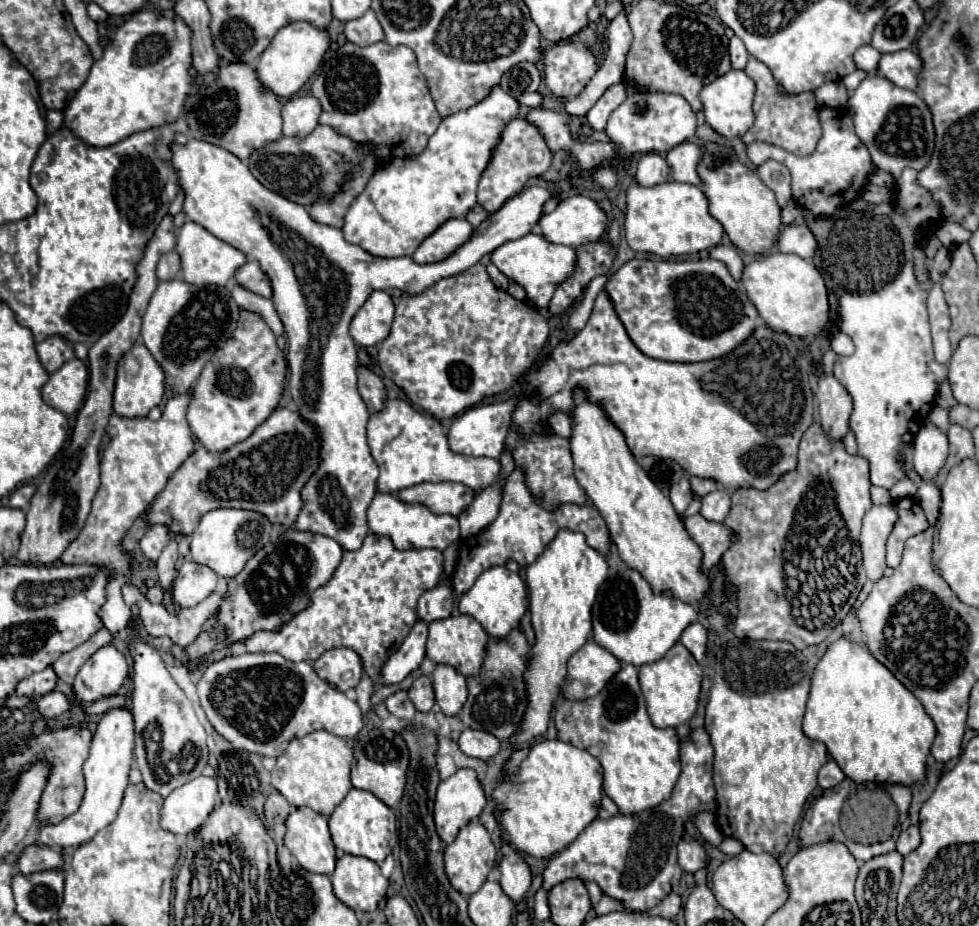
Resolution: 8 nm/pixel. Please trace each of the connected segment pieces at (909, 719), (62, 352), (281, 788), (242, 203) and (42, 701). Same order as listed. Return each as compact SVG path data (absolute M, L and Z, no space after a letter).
M840 638L828 646L826 654L816 666L804 714L804 734L810 740L824 742L832 760L836 760L840 770L856 784L888 782L914 786L926 780L926 758L930 754L936 728L932 718L924 712L920 700L906 690L894 678L894 674L890 674L890 670L886 670L886 666L882 666L866 650L866 646Z
M50 336L44 342L36 344L36 352L40 356L40 362L44 364L44 368L50 374L54 370L58 370L64 362L68 362L70 358L74 358L72 344L66 342L62 336Z
M322 730L296 738L276 760L276 770L272 772L272 786L292 804L292 806L310 806L322 816L330 816L334 808L346 798L352 790L350 768L352 768L352 748L344 738L326 734Z
M188 140L188 144L172 146L172 164L180 172L180 188L186 192L184 200L184 214L204 226L208 232L212 232L216 238L228 242L230 246L238 248L246 254L248 260L256 260L262 268L262 272L270 278L272 284L272 302L274 308L284 322L286 338L288 338L288 366L290 366L290 378L288 386L292 392L292 398L298 406L298 412L302 418L312 422L322 438L322 462L316 474L310 478L310 482L302 490L304 508L300 510L296 518L296 530L312 532L312 534L324 534L334 538L344 550L358 550L362 546L362 540L368 532L366 512L370 502L376 496L376 478L378 478L378 466L370 456L368 444L366 444L366 426L370 420L370 414L366 410L366 404L362 402L358 390L356 390L356 344L348 334L350 320L358 312L358 308L366 302L366 298L374 290L388 290L398 288L408 296L416 296L426 292L438 278L450 278L460 274L462 270L478 264L478 260L484 254L490 254L498 246L502 246L508 240L516 240L532 230L532 226L538 222L542 214L542 204L550 198L550 190L542 186L530 186L518 192L516 196L508 198L504 206L490 214L472 234L472 238L462 244L454 254L448 258L434 262L434 264L416 264L410 256L402 258L378 258L368 254L366 250L350 244L344 240L342 230L326 224L318 224L310 218L306 208L302 204L290 202L282 198L280 194L264 188L248 170L248 166L236 158L232 152L214 146L210 142L202 140Z
M50 692L46 696L40 696L34 700L34 704L38 706L40 714L44 718L56 718L56 716L62 716L64 712L68 712L72 708L72 702L66 694L62 692Z

